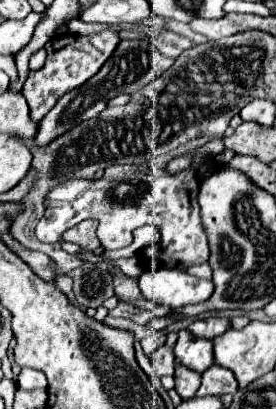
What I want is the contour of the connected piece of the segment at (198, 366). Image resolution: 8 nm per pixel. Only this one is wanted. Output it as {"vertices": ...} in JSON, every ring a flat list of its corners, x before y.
{"vertices":[[179,330,179,338,177,338,173,352,175,352,175,358,179,364,183,364,195,372,205,372,213,364,211,340,193,338,187,330]]}

